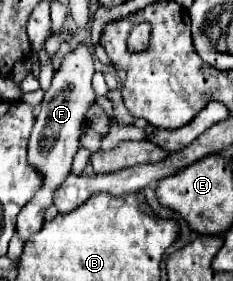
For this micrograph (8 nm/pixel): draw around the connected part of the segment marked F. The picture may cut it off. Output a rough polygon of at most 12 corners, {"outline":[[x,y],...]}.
{"outline":[[94,50],[62,56],[44,94],[28,162],[44,186],[20,210],[28,242],[52,192],[70,174],[86,112],[94,104]]}

